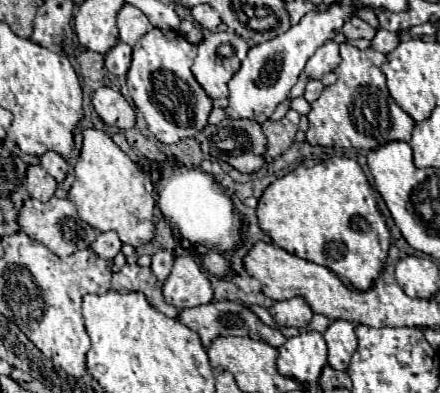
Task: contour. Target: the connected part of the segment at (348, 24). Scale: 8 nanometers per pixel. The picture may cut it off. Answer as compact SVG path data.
M351 17L351 19L347 19L347 21L343 23L341 33L343 33L347 39L359 39L359 37L363 37L363 39L373 39L375 29L373 29L371 25L367 25L363 19Z

